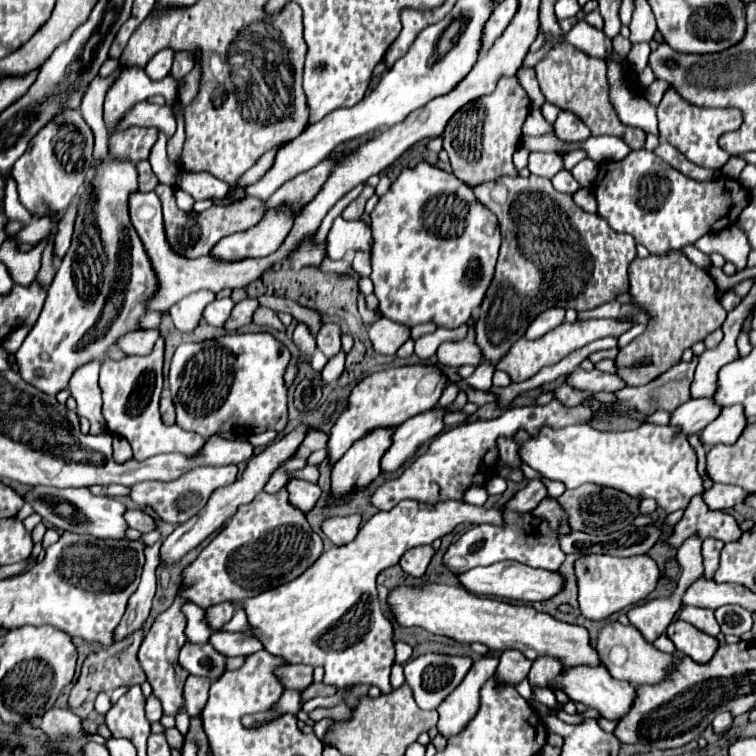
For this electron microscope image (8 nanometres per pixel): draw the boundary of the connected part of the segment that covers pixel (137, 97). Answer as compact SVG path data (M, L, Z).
M122 66L120 74L112 82L106 100L104 100L104 122L110 132L114 132L118 120L138 102L160 94L166 98L168 104L174 102L178 94L178 80L166 76L160 82L154 82L146 76L144 68L140 66Z

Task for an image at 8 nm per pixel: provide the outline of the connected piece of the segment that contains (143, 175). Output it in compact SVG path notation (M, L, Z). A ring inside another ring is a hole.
M138 162L136 164L138 166L138 186L140 186L140 192L150 192L150 190L154 190L156 188L156 184L158 184L158 178L156 178L156 174L152 172L152 168L150 168L150 164L148 162Z

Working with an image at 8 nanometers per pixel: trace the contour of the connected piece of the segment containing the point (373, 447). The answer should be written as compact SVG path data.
M374 428L370 436L356 440L332 468L332 494L344 496L352 486L368 486L380 474L380 460L392 444L390 428Z

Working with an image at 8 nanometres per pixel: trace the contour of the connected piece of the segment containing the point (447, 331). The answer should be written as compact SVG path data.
M466 326L462 328L436 328L436 332L420 336L416 340L418 358L432 358L436 354L436 346L446 340L462 340L466 336Z

